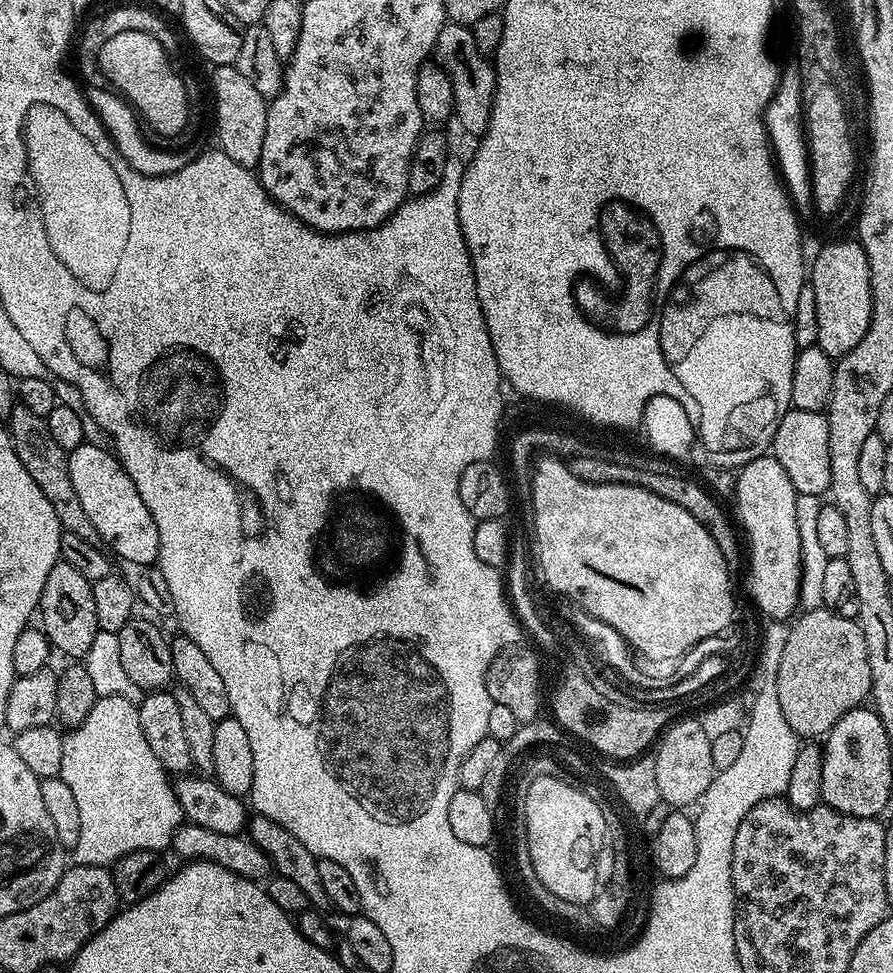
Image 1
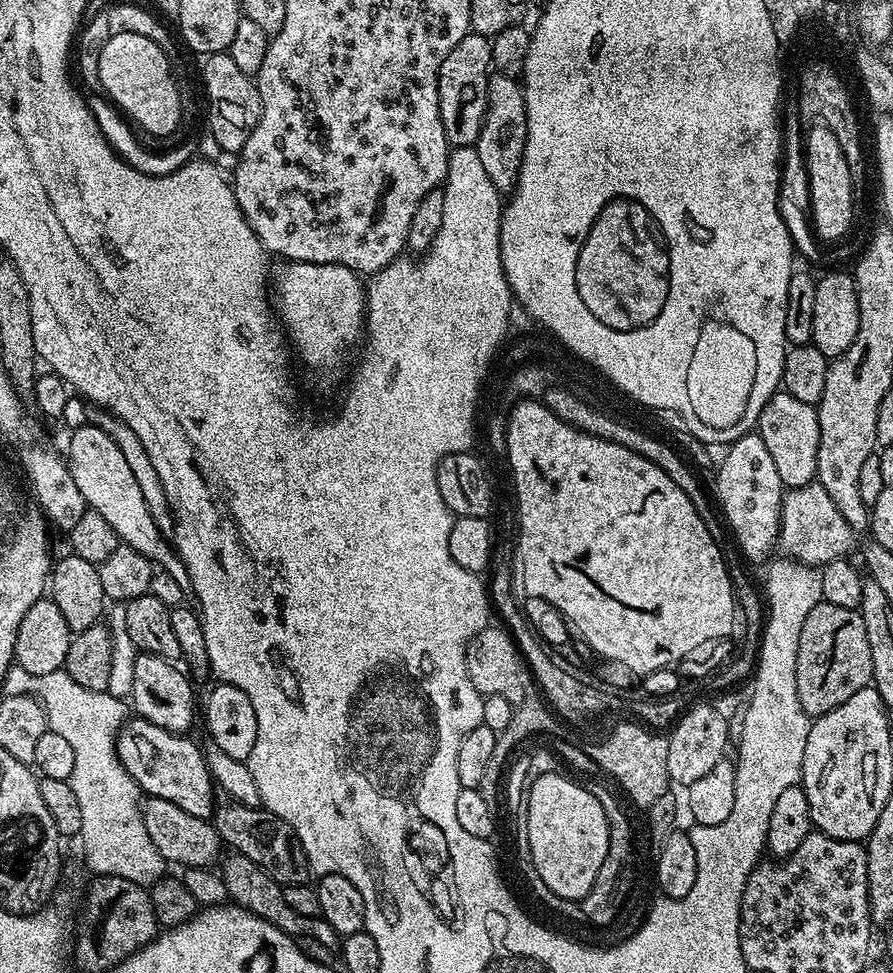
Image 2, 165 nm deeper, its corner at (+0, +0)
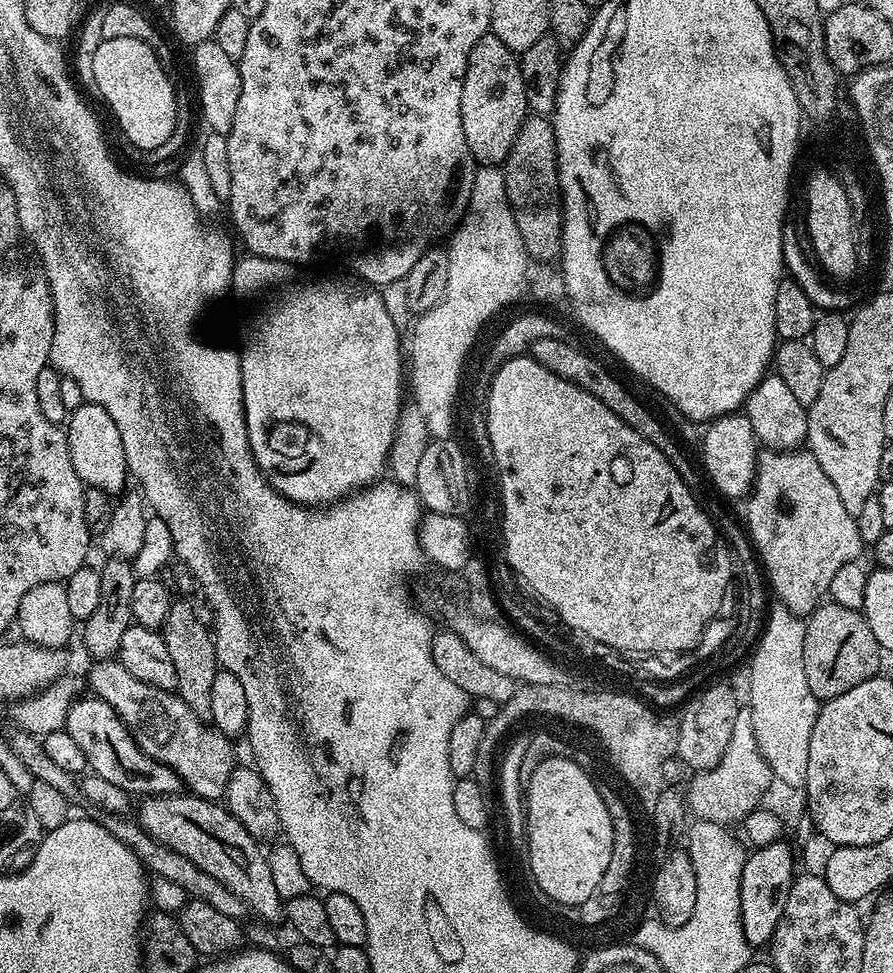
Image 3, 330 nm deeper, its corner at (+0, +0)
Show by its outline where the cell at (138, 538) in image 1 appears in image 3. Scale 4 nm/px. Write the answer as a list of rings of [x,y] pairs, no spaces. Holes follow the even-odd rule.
[[[85,402],[71,409],[66,421],[66,435],[70,462],[74,462],[74,470],[84,485],[109,494],[125,491],[124,483],[129,483],[130,473],[122,450],[122,437],[118,434],[118,426],[114,426],[114,418],[110,418],[102,406]]]

